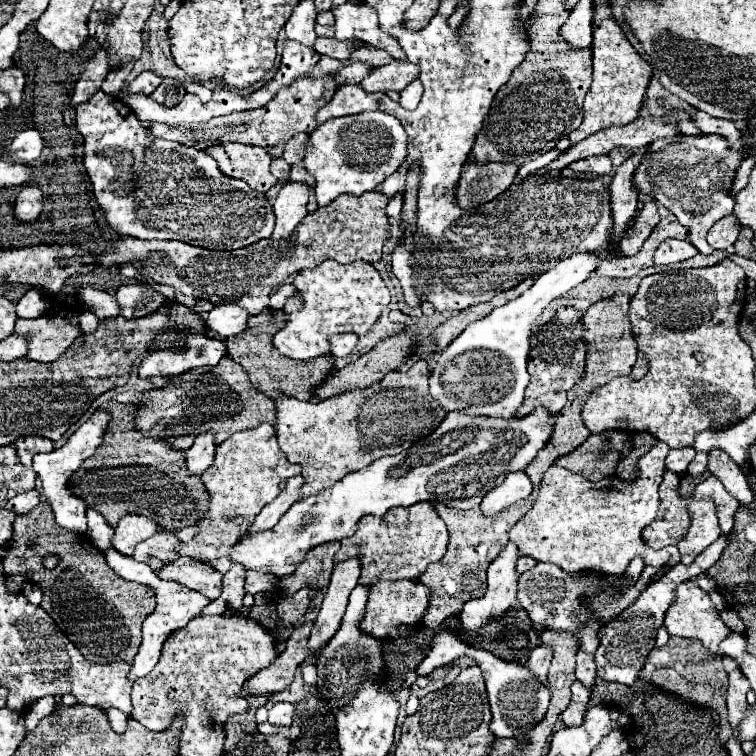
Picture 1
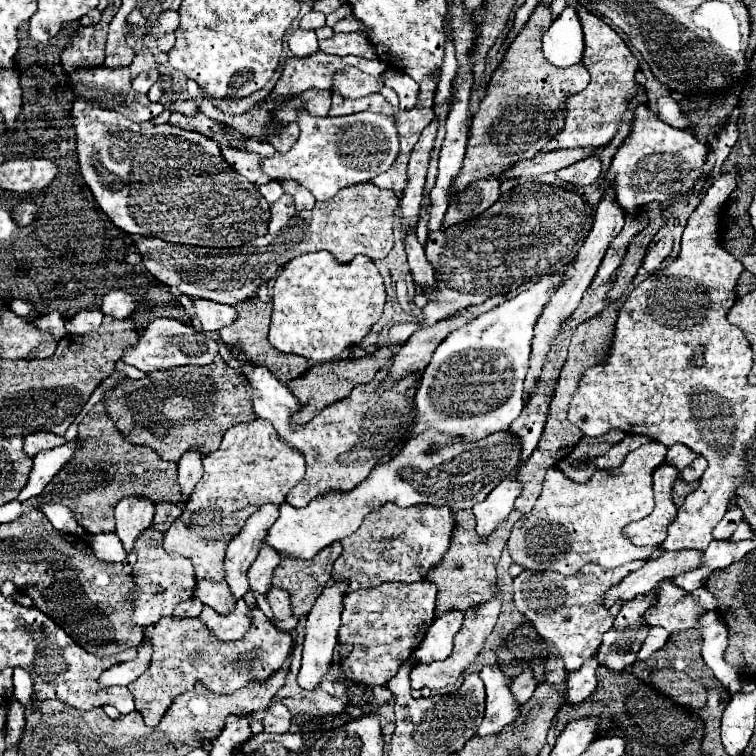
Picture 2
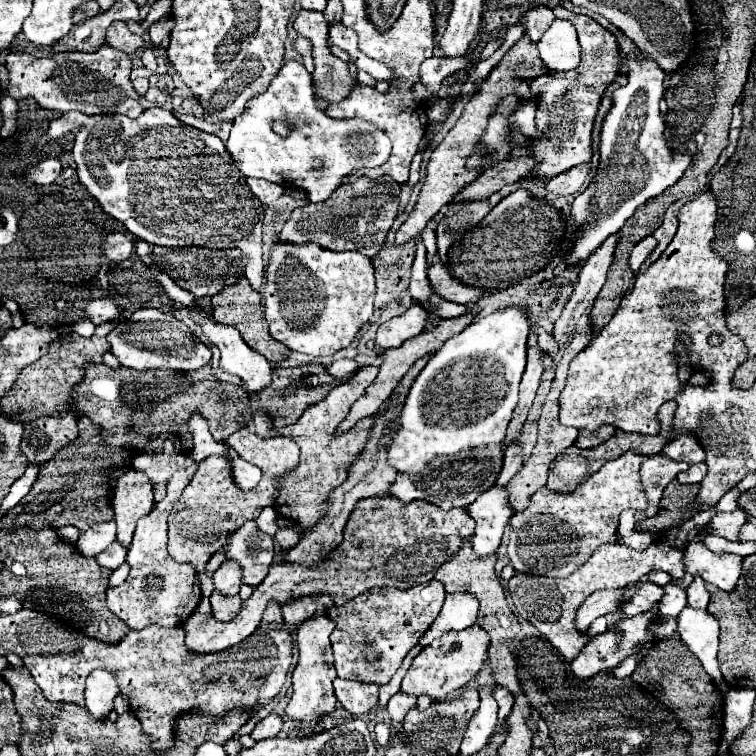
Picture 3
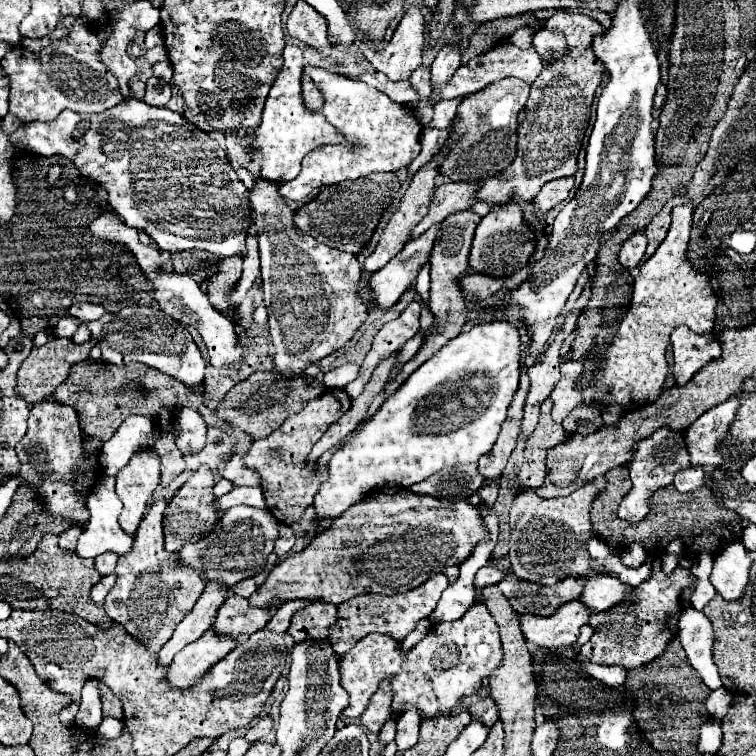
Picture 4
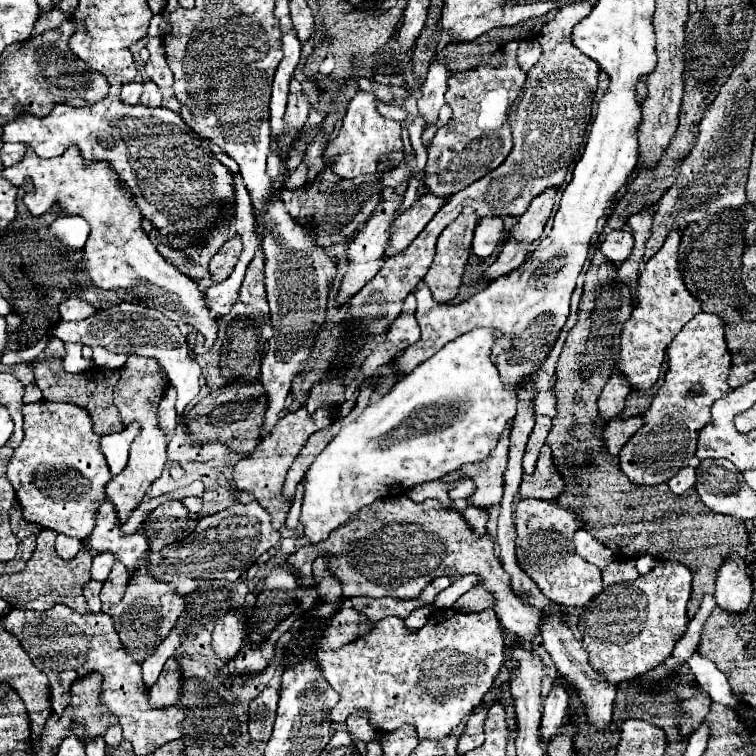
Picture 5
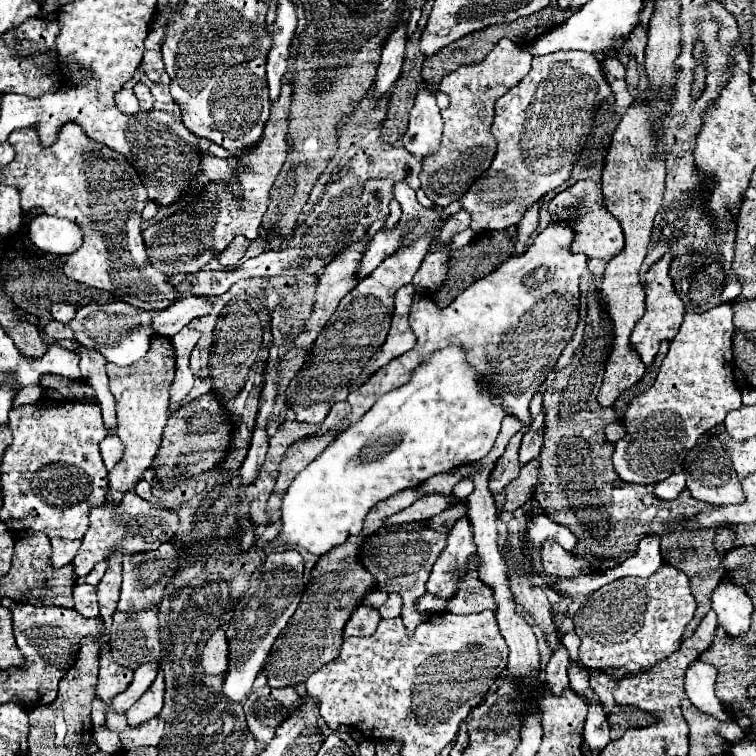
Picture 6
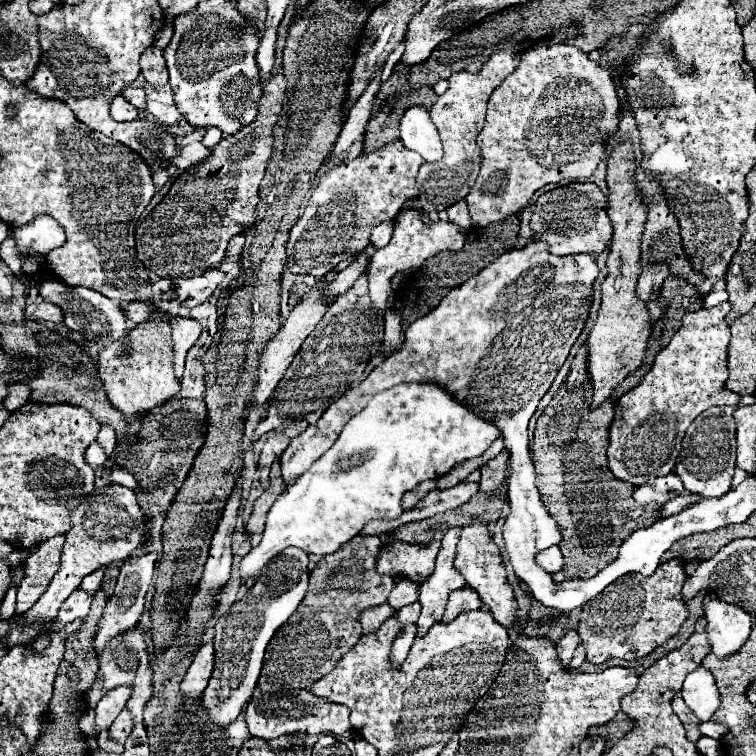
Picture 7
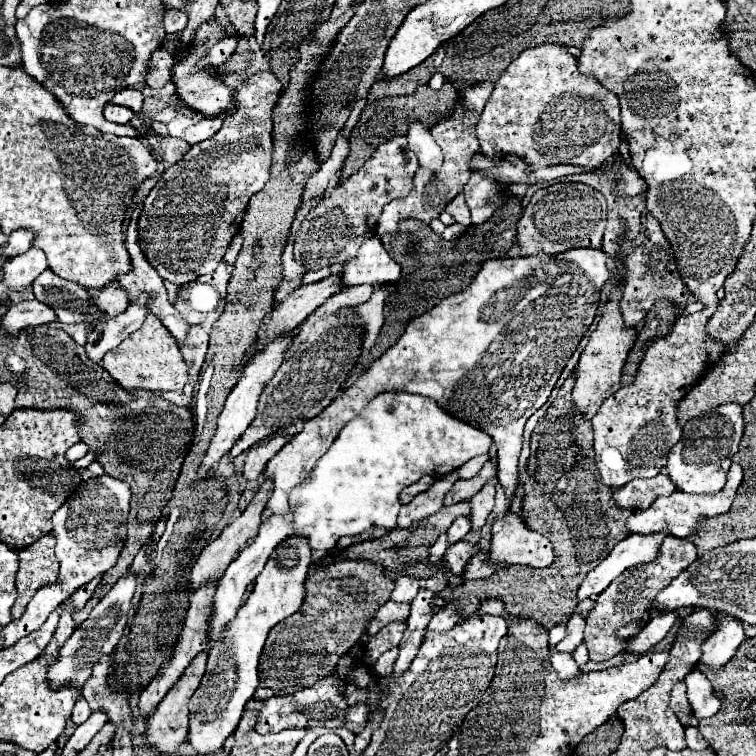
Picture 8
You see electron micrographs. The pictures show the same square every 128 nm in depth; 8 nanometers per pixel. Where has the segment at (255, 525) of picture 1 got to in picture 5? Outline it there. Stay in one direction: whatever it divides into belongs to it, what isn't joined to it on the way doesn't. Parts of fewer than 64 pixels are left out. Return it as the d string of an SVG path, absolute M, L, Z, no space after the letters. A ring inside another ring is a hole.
M172 630L172 632L168 634L168 638L158 646L158 650L156 650L150 658L146 658L146 660L142 662L142 680L144 680L146 690L152 688L152 684L158 680L158 674L160 674L164 662L172 656L172 652L174 652L178 646L180 646L180 632Z

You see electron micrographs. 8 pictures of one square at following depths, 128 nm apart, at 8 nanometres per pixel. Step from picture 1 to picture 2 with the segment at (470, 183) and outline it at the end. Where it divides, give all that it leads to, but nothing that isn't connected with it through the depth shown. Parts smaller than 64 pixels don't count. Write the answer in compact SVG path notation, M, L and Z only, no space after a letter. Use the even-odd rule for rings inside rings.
M490 176L484 180L472 182L462 192L456 192L454 198L450 198L442 228L450 228L452 224L462 224L470 218L476 218L484 210L488 210L500 198L498 190L500 190L498 178Z

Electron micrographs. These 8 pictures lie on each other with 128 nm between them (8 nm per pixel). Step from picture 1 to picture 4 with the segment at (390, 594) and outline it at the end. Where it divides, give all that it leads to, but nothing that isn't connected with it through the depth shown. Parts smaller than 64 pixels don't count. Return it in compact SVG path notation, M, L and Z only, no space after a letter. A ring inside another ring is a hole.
M435 574L416 590L406 593L398 593L396 596L382 596L382 594L364 594L356 596L344 604L338 606L338 624L332 626L332 648L338 656L346 654L362 636L370 632L384 632L396 640L404 640L404 636L416 626L416 622L424 616L430 616L430 612L437 605L440 594L449 585L447 577L442 574Z

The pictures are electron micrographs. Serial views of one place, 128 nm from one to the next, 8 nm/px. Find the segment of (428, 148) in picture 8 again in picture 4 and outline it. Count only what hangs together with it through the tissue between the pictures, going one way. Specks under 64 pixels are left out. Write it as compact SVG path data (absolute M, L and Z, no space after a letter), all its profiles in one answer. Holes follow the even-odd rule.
M444 46L440 52L438 52L438 56L436 56L436 60L434 60L434 64L432 64L432 92L436 94L444 84L446 84L446 80L450 80L452 78L452 74L456 72L456 68L460 66L460 52L458 52L458 48L456 46Z

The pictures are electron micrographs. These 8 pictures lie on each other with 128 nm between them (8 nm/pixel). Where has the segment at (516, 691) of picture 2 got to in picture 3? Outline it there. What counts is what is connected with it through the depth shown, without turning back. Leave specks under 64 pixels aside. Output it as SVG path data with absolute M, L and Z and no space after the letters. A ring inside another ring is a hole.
M496 686L494 688L494 700L498 702L498 718L500 718L500 722L510 714L510 708L512 708L512 704L514 704L514 696L508 692L508 690L504 690L504 688L500 688L500 686Z

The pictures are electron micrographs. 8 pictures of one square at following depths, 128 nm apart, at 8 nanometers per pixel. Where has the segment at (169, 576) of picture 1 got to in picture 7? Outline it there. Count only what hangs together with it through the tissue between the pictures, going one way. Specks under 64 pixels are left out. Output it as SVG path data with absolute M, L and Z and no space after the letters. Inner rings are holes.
M208 640L198 648L184 680L180 682L180 694L184 706L202 694L212 674L212 668L214 668L214 648L212 648L212 640Z

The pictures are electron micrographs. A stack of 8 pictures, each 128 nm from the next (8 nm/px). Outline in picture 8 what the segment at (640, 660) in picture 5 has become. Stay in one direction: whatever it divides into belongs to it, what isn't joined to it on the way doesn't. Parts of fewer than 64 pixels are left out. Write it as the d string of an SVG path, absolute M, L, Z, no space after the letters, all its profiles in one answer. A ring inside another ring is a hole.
M670 534L662 540L660 556L656 556L656 560L652 564L640 564L640 568L628 568L622 576L612 580L610 586L596 598L596 606L586 616L584 642L588 646L590 660L596 660L596 662L608 660L608 658L616 656L618 652L622 652L626 648L626 640L614 636L616 628L644 616L644 612L652 608L652 600L656 598L656 594L664 586L668 586L670 580L674 580L694 560L696 560L696 546L686 538L678 538L678 536Z

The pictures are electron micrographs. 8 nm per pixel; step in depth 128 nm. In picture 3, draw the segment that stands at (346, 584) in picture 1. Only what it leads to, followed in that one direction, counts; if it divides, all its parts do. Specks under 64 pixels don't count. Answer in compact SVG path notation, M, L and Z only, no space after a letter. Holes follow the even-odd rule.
M318 610L308 622L304 622L296 632L298 644L298 664L292 672L292 698L286 706L286 716L300 724L304 736L312 736L310 728L316 728L326 714L336 710L336 694L332 688L332 680L336 678L334 656L330 648L330 634L334 630L334 622L326 616L326 610Z

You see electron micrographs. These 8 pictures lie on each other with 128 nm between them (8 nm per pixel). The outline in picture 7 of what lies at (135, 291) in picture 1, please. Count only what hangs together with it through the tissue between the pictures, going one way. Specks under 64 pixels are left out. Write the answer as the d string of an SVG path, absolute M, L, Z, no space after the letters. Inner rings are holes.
M52 302L38 304L36 310L34 310L34 316L38 320L44 320L44 322L62 322L62 318L64 318L62 310L56 304L52 304Z

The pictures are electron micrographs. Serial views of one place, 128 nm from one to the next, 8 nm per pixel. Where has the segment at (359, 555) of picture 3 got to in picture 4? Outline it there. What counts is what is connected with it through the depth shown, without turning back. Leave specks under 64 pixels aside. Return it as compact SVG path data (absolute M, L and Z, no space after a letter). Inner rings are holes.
M408 490L396 494L376 492L368 496L364 502L348 508L344 516L340 516L328 530L320 532L304 550L292 552L280 564L272 568L266 582L248 598L252 606L266 608L272 598L294 600L294 598L316 598L332 604L346 602L358 594L398 594L408 592L412 588L422 586L422 566L460 566L476 548L480 540L484 540L488 532L484 532L484 524L480 520L478 508L468 504L466 500L444 502L434 496L420 496ZM208 630L200 640L188 644L182 648L172 664L168 666L168 684L172 688L190 688L192 684L198 684L206 672L218 664L236 644L228 638L224 640L216 632Z

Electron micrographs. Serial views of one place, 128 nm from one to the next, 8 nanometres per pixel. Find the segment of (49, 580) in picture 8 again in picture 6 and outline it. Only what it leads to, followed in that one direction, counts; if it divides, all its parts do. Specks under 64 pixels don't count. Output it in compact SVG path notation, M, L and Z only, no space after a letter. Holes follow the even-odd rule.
M52 538L52 554L50 554L50 564L52 568L60 568L72 562L80 548L80 540L64 540L64 538Z

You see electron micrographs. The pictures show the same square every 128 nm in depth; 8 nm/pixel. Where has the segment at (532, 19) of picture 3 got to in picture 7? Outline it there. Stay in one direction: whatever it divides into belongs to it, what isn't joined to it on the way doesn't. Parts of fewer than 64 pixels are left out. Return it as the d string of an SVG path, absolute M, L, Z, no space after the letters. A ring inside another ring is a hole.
M500 50L484 64L482 72L478 74L456 72L448 78L450 84L448 90L442 96L438 96L436 104L430 110L432 122L436 124L446 154L442 160L434 164L422 164L418 172L418 192L420 192L418 200L426 214L446 210L448 206L466 198L480 170L480 148L476 146L476 136L484 126L486 102L494 92L494 88L518 66L518 62L520 62L518 52Z

